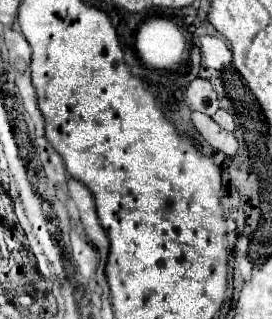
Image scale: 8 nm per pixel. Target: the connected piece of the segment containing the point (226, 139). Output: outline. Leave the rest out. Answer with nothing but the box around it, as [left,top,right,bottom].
[192,112,238,156]

